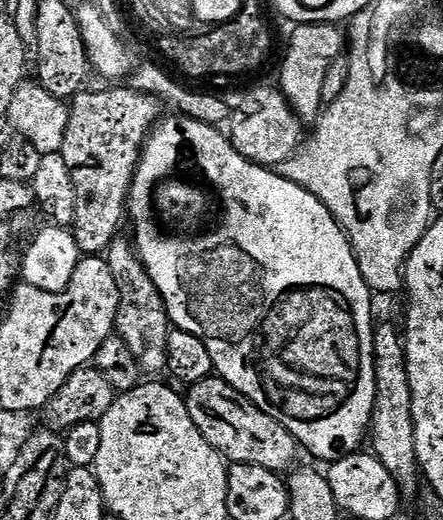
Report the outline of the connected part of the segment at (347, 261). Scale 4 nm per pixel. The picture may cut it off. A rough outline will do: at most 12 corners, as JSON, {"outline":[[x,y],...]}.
{"outline":[[200,117],[128,190],[171,326],[327,461],[372,425],[340,222]]}

